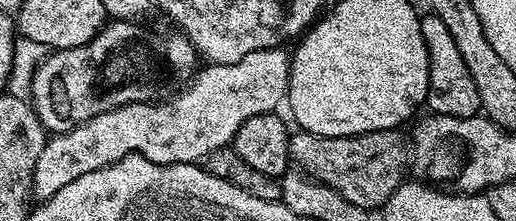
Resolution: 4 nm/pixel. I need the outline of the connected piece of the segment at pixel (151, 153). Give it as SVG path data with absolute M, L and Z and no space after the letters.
M282 46L261 48L248 54L248 58L240 58L240 62L207 63L195 71L192 79L183 87L187 88L176 93L171 100L162 98L157 102L131 102L75 123L67 127L65 132L51 135L44 150L40 150L40 158L36 158L33 195L44 202L52 198L52 194L56 194L60 186L76 182L80 174L92 174L92 170L114 164L120 158L131 156L133 152L148 158L148 162L153 164L198 164L205 161L208 154L227 147L248 118L265 112L273 113L285 101L286 83L289 80L288 52Z

